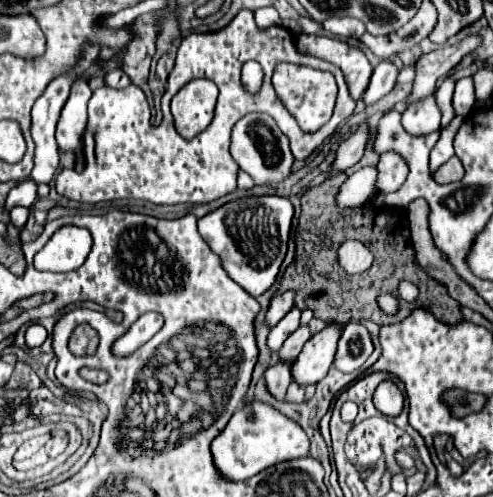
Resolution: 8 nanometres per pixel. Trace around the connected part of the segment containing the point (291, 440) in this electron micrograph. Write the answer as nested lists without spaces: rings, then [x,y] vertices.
[[[253,401],[245,409],[233,413],[223,433],[213,439],[211,453],[215,469],[223,479],[245,481],[271,465],[309,455],[309,439],[295,421],[271,409],[269,405]]]

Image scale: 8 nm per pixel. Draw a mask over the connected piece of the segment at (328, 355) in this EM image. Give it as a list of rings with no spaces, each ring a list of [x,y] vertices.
[[[329,323],[321,333],[313,335],[303,345],[303,351],[291,363],[291,375],[299,387],[315,385],[327,375],[327,371],[333,363],[339,335],[341,335],[341,329],[333,323]]]

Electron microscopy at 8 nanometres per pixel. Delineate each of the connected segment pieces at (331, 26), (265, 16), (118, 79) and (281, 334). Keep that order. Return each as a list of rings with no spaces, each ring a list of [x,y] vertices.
[[[331,17],[331,19],[323,21],[323,27],[331,33],[345,33],[345,35],[363,35],[365,33],[365,25],[359,19],[351,19],[351,17]]]
[[[273,7],[271,9],[255,9],[253,15],[255,15],[255,21],[261,29],[271,27],[271,25],[281,25],[281,19]]]
[[[113,69],[105,75],[105,85],[113,87],[113,89],[123,89],[123,87],[131,85],[131,79],[123,69]]]
[[[293,307],[267,335],[267,347],[271,349],[271,365],[277,361],[277,349],[283,345],[283,341],[299,327],[299,317],[301,311],[297,307]]]

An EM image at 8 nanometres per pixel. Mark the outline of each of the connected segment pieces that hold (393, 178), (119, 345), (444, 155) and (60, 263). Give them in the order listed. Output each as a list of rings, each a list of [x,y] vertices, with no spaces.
[[[383,153],[383,157],[377,163],[377,181],[375,181],[375,193],[387,195],[397,191],[405,179],[407,179],[407,163],[397,153]]]
[[[155,311],[143,313],[143,315],[131,325],[131,329],[127,331],[127,335],[123,335],[119,341],[115,341],[113,351],[115,351],[119,357],[129,355],[129,353],[137,351],[141,345],[145,345],[161,327],[163,327],[163,315],[159,315],[159,313],[155,313]]]
[[[455,115],[451,119],[451,123],[441,129],[441,137],[439,137],[437,145],[431,150],[431,175],[435,175],[435,171],[455,155],[453,141],[455,141],[455,133],[463,125],[463,121],[465,121],[465,117]]]
[[[67,225],[63,231],[56,231],[47,241],[47,245],[35,255],[35,267],[39,271],[50,271],[54,273],[67,273],[79,269],[83,261],[87,259],[87,253],[91,251],[91,233],[83,227]]]

